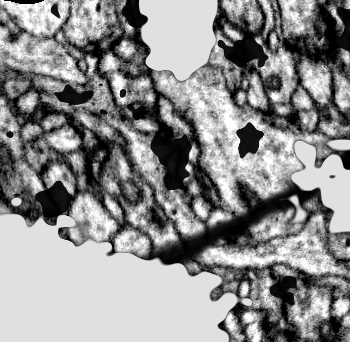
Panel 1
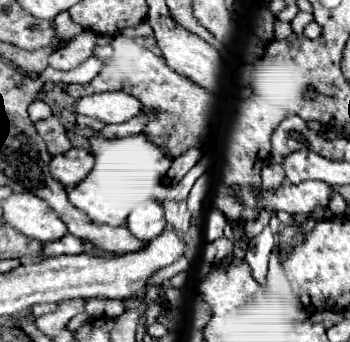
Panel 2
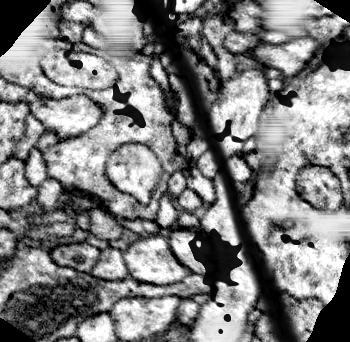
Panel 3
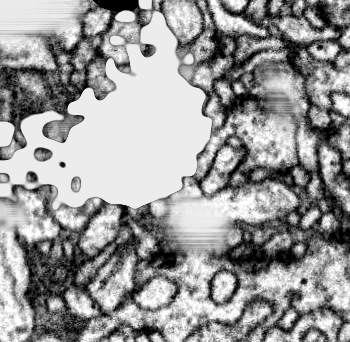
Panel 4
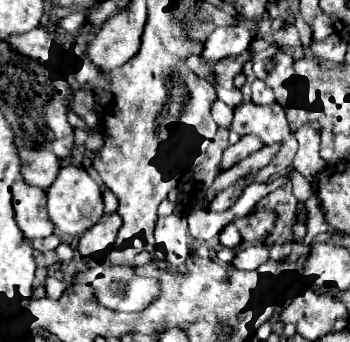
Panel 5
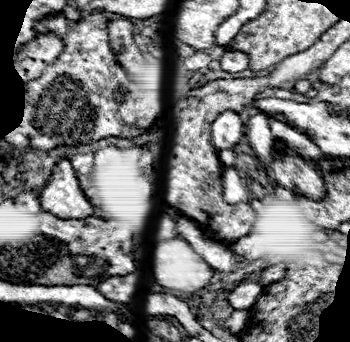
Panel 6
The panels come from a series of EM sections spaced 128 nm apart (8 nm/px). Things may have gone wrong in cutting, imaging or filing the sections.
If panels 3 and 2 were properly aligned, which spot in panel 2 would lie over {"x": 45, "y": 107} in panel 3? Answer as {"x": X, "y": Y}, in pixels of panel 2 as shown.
{"x": 161, "y": 21}

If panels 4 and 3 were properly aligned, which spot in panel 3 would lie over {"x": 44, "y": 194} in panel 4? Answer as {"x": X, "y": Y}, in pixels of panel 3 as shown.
{"x": 135, "y": 283}

